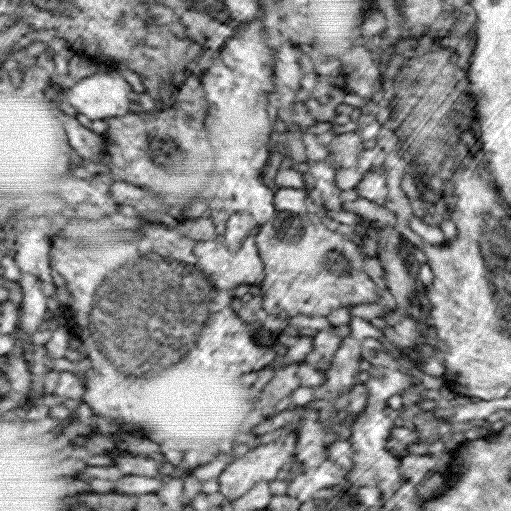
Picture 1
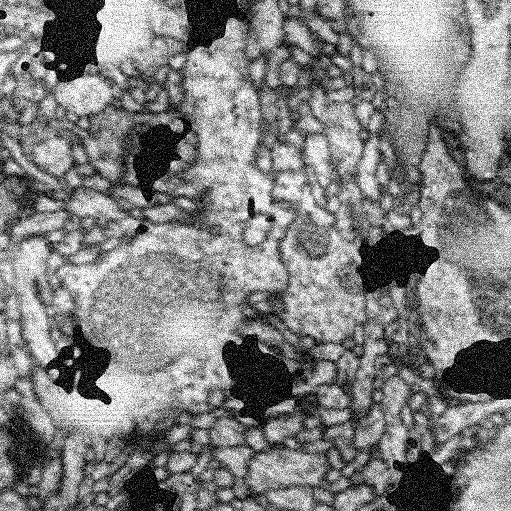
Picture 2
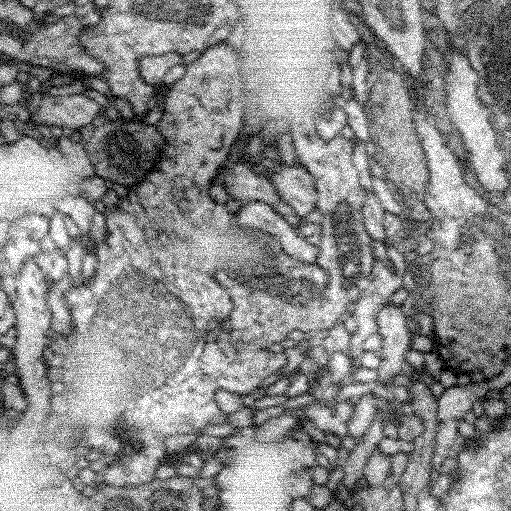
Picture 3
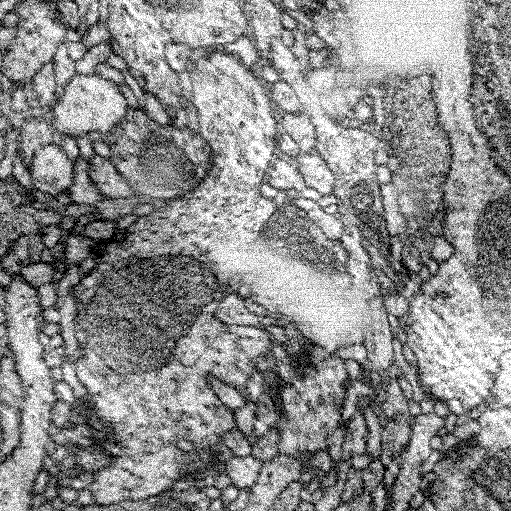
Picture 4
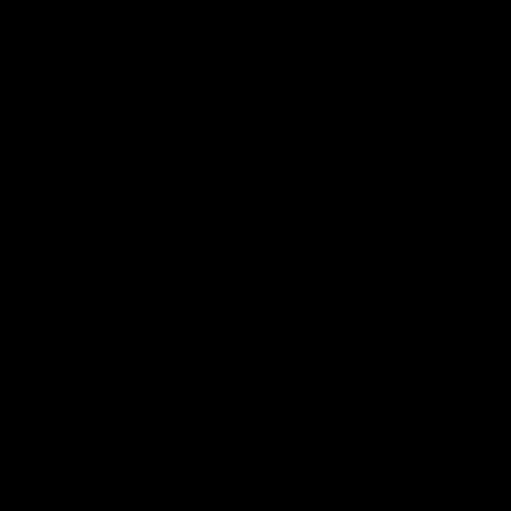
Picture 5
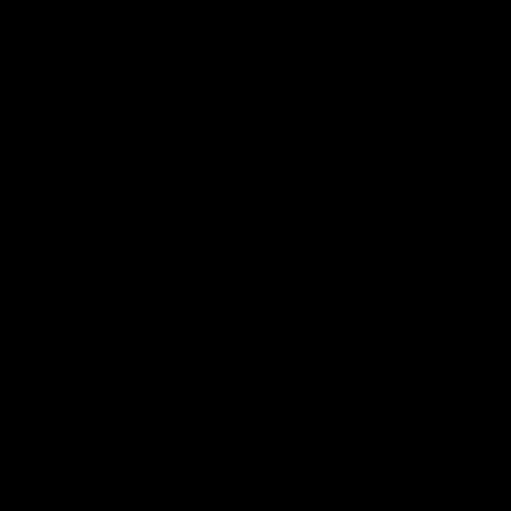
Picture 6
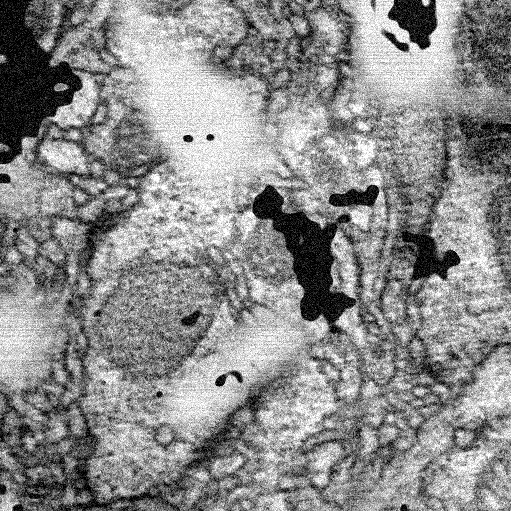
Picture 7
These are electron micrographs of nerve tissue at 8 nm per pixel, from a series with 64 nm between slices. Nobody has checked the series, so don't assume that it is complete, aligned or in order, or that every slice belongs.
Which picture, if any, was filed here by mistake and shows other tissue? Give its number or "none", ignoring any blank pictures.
none

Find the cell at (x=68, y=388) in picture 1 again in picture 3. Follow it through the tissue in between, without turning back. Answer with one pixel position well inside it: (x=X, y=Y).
(x=60, y=405)

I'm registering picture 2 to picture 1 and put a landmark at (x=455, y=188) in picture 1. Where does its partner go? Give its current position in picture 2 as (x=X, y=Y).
(x=429, y=179)

